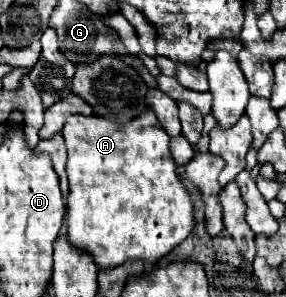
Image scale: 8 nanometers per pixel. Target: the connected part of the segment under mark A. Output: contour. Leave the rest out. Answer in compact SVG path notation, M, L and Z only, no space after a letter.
M151 110L125 126L117 126L113 120L101 116L73 116L67 118L63 136L69 150L67 238L71 246L87 252L99 270L121 266L127 260L157 262L189 236L193 230L193 204L177 178L169 150L171 138L161 130L161 124Z

